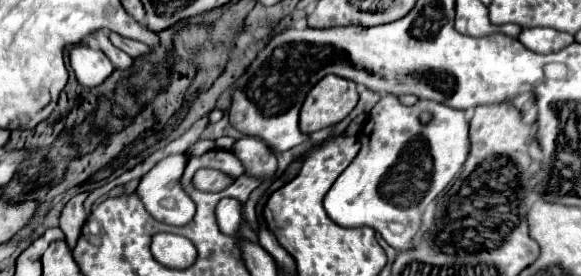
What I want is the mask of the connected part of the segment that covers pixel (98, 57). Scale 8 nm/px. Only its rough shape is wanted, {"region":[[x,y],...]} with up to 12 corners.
{"region":[[85,44],[69,48],[81,86],[99,86],[111,60]]}

